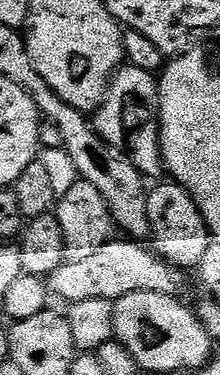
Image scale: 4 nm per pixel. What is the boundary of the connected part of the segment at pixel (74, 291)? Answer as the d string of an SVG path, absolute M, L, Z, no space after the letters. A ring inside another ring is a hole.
M111 238L87 256L67 259L48 278L50 291L55 297L70 300L71 305L85 300L110 300L124 298L137 292L151 292L177 297L179 269L157 251L149 252L142 242L130 238Z

